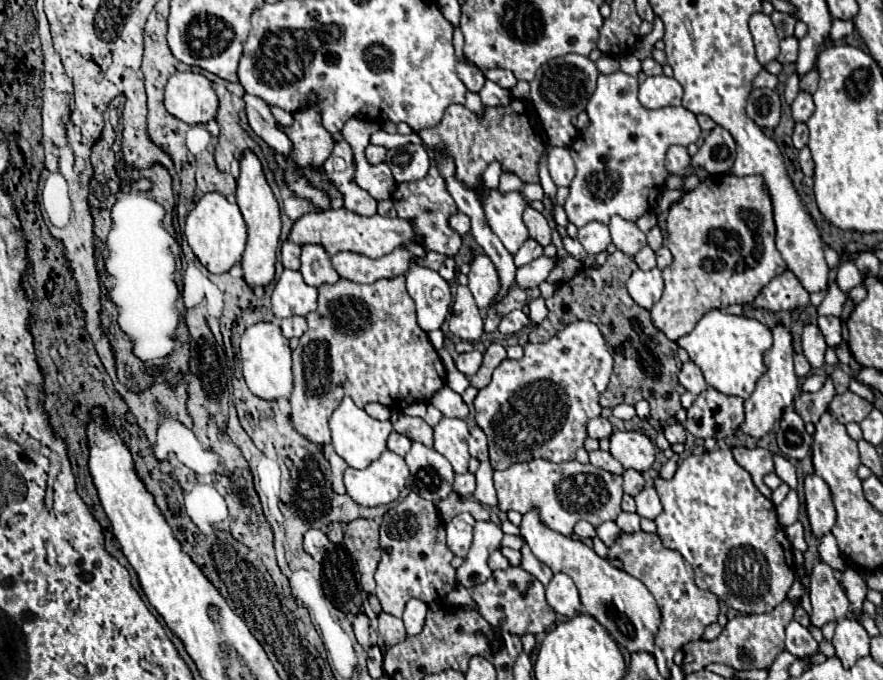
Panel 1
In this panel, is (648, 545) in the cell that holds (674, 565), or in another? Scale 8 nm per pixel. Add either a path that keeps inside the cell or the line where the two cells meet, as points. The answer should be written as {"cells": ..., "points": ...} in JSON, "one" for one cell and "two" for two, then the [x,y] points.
{"cells":"one","points":[[659,557]]}

